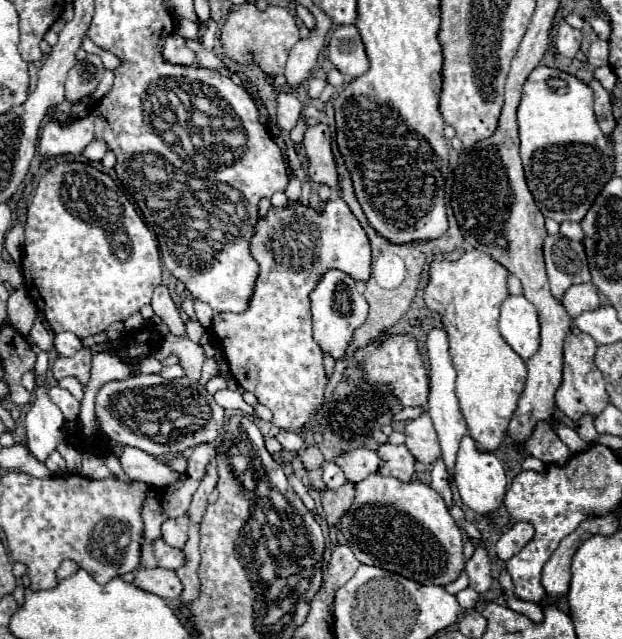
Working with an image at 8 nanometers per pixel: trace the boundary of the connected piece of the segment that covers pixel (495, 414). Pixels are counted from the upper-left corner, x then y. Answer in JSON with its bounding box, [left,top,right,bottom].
[424,250,526,450]

